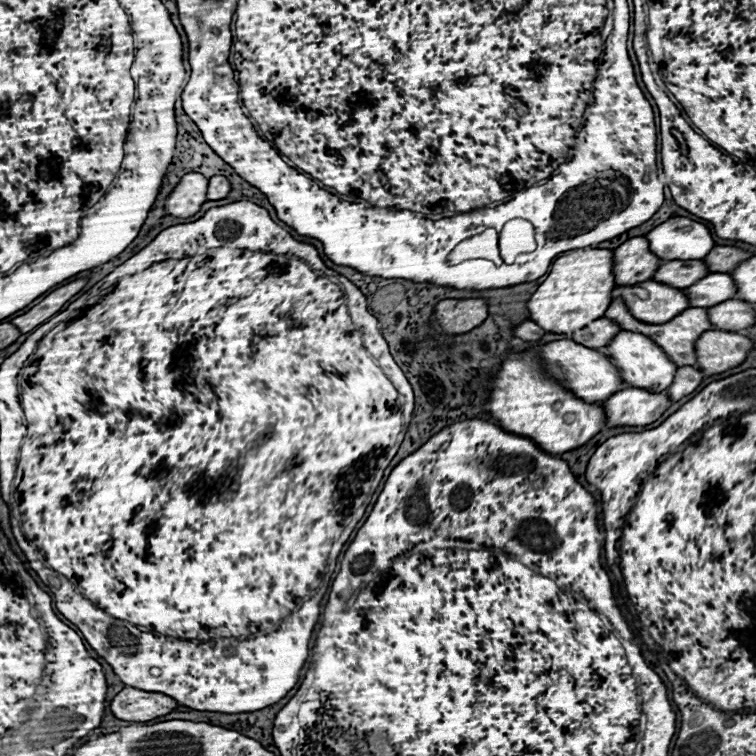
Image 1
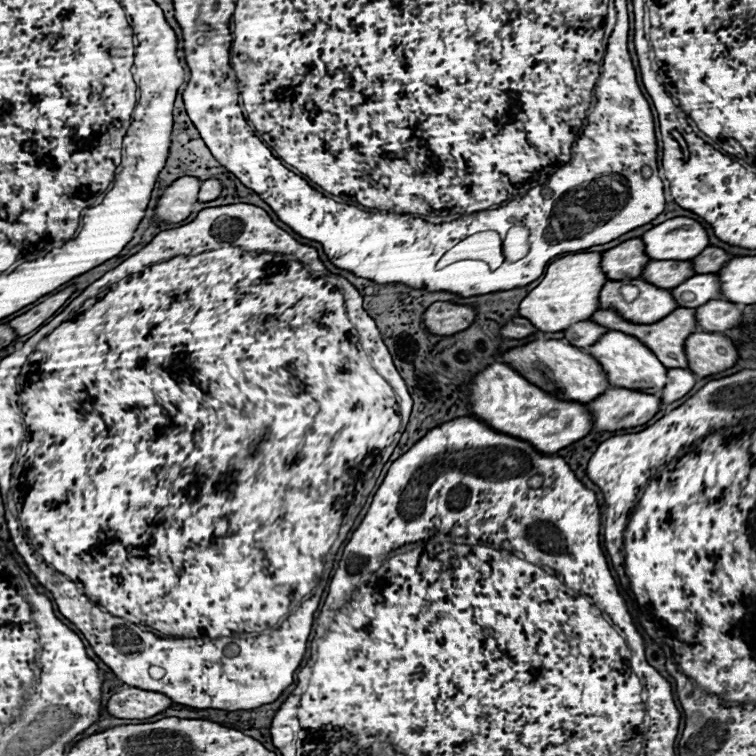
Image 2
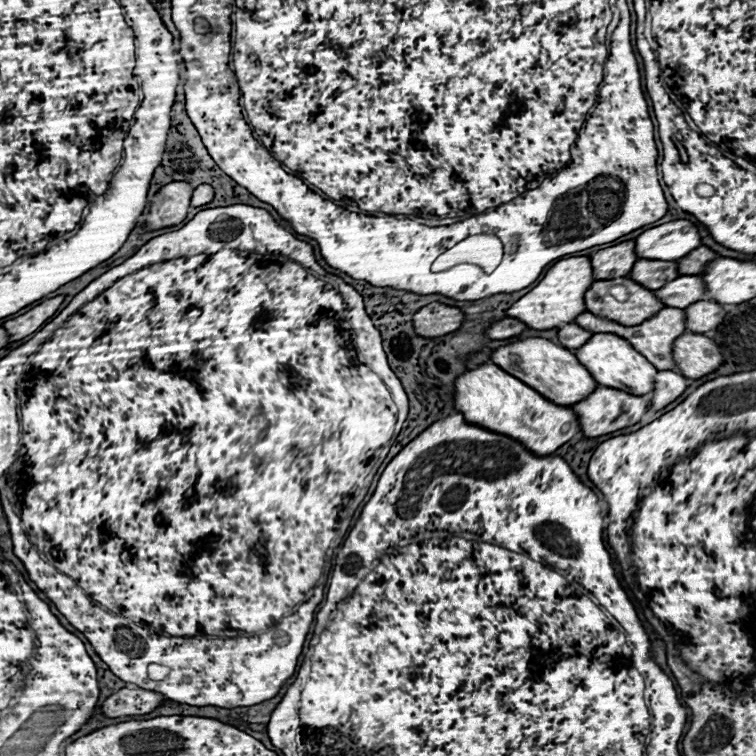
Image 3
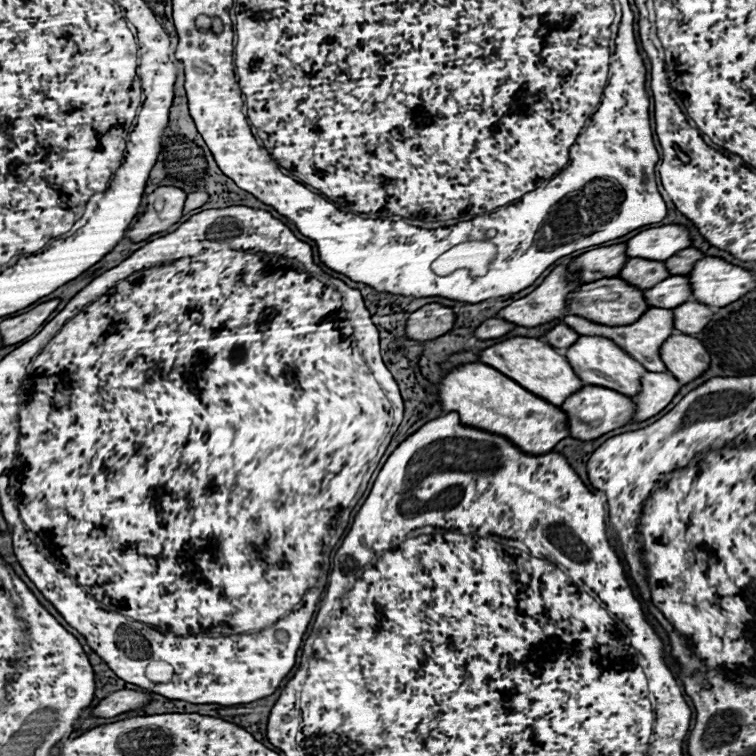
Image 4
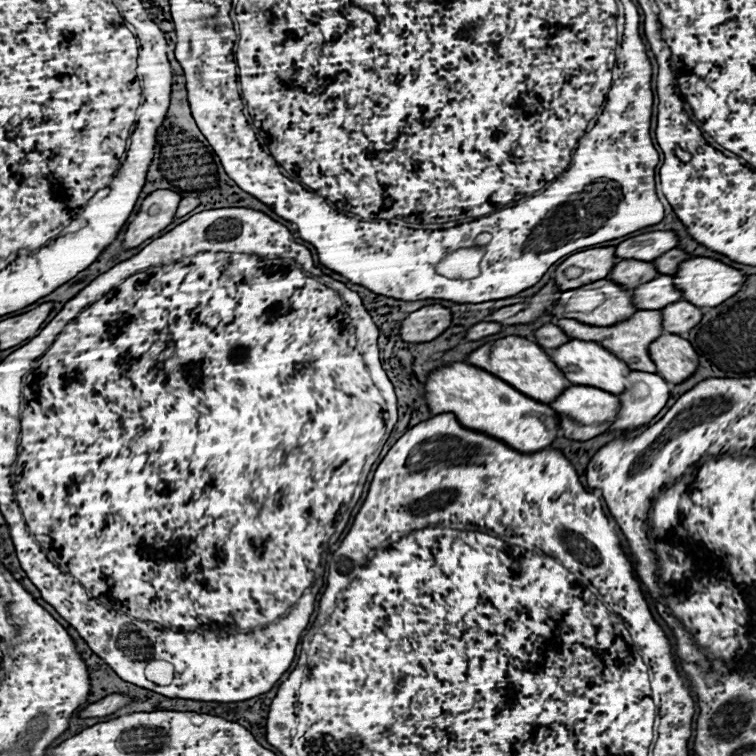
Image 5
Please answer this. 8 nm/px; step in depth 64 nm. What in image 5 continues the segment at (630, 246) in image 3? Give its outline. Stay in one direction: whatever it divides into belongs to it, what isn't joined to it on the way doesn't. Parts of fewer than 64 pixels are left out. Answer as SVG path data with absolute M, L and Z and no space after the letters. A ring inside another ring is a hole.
M614 246L608 248L590 248L578 254L568 256L556 270L554 270L554 282L558 286L558 290L566 292L566 290L574 290L580 288L584 284L590 284L592 280L602 280L604 276L608 276L608 272L612 270L612 266L618 262L618 258L614 258ZM576 266L582 268L582 274L574 280L564 278L564 270Z

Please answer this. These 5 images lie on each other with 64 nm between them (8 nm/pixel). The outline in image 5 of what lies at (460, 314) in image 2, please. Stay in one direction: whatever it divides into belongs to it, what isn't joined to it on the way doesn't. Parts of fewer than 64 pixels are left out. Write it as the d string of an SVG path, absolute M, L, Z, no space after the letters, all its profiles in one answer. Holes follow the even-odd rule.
M440 304L424 306L406 316L400 326L400 338L404 342L430 342L450 326L452 314Z

